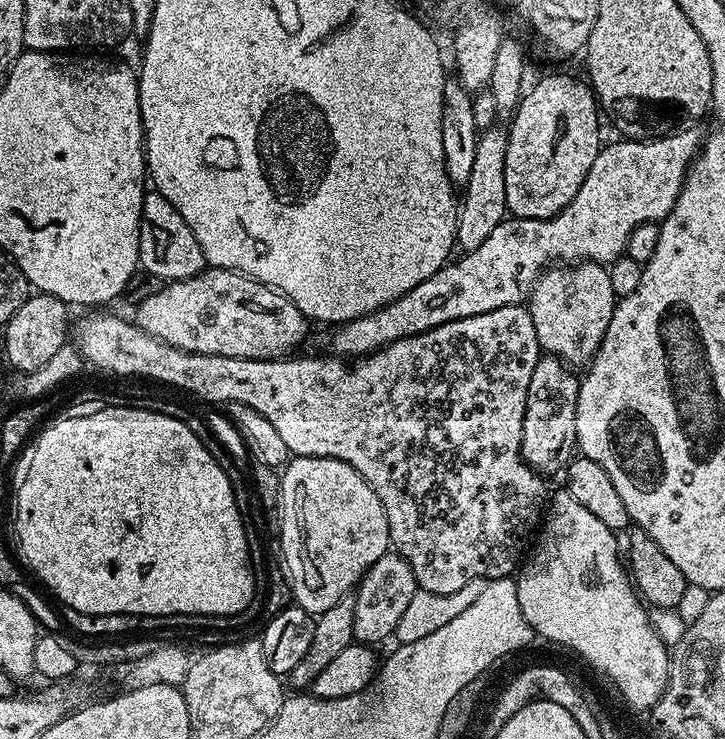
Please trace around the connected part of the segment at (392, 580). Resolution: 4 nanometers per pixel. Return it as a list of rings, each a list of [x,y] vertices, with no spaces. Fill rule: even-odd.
[[[389,550],[384,553],[374,566],[365,570],[364,576],[360,579],[358,587],[354,592],[352,609],[354,610],[354,626],[352,635],[361,644],[376,646],[379,640],[384,640],[393,635],[395,627],[401,621],[402,614],[405,613],[406,606],[417,592],[414,570],[402,558],[400,553]]]

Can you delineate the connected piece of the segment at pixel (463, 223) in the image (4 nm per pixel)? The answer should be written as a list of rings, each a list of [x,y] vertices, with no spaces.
[[[495,126],[481,131],[478,140],[478,151],[474,153],[474,167],[470,174],[470,182],[463,185],[462,199],[456,213],[456,244],[464,252],[473,252],[486,242],[493,232],[494,226],[509,215],[506,206],[506,146],[508,145],[508,130],[504,126]]]

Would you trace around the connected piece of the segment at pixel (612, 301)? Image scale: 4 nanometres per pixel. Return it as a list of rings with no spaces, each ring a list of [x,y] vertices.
[[[580,262],[575,266],[552,266],[536,279],[532,294],[526,301],[530,318],[534,322],[534,330],[538,334],[541,349],[549,356],[564,361],[569,366],[587,366],[596,357],[606,328],[610,326],[610,318],[614,318],[618,298],[614,294],[614,286],[610,286],[608,268],[602,264]]]

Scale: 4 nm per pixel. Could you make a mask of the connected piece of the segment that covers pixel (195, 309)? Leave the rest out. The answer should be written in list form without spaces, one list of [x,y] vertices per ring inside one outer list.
[[[205,267],[203,272],[185,280],[173,280],[165,283],[158,294],[150,294],[141,304],[135,305],[134,323],[146,334],[180,348],[183,352],[197,352],[211,356],[229,356],[230,358],[250,358],[251,360],[270,360],[284,358],[308,336],[310,321],[303,316],[300,307],[290,302],[287,296],[260,284],[240,272],[231,272],[225,268]]]

